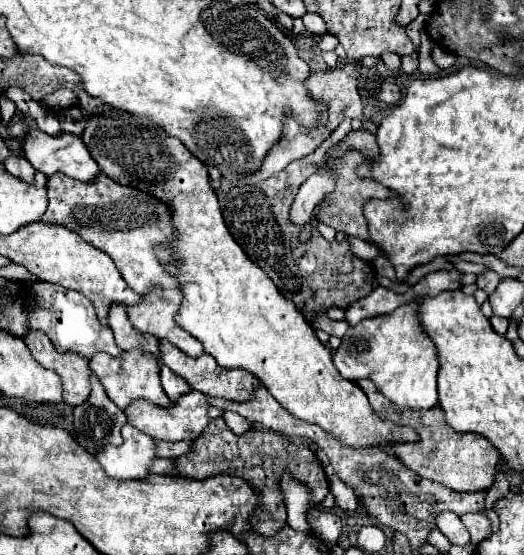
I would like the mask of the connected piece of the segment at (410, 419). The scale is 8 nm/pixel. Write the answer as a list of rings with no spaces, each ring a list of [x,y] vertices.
[[[436,405],[432,409],[406,409],[404,413],[388,413],[384,419],[410,425],[418,433],[416,443],[394,443],[392,451],[416,475],[452,487],[454,491],[486,491],[494,483],[496,463],[500,459],[496,447],[476,433],[458,433],[444,421],[444,411]]]

